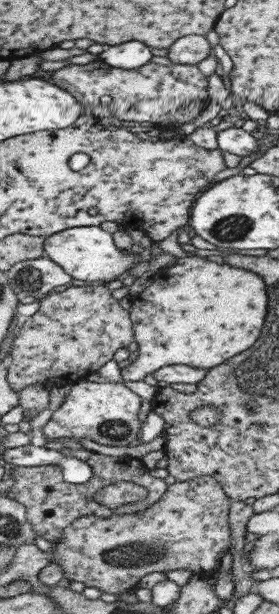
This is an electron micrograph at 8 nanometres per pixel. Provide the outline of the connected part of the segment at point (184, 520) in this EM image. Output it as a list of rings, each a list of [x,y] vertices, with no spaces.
[[[196,477],[195,479],[190,479],[189,481],[179,481],[175,484],[168,486],[167,491],[163,493],[163,496],[156,502],[153,503],[148,509],[144,511],[131,513],[131,514],[112,514],[108,517],[100,517],[99,515],[85,515],[79,517],[75,522],[72,522],[67,528],[65,528],[62,537],[54,542],[53,555],[55,555],[55,560],[53,564],[58,564],[63,569],[64,577],[67,580],[73,582],[83,582],[85,586],[91,586],[91,588],[99,588],[103,593],[107,594],[118,594],[121,595],[129,590],[134,590],[138,587],[138,582],[149,572],[164,572],[167,573],[170,570],[179,570],[179,568],[188,568],[193,573],[201,574],[205,577],[209,577],[219,571],[220,559],[222,553],[229,552],[230,540],[229,534],[231,531],[229,529],[229,523],[227,523],[229,506],[231,504],[231,499],[225,494],[223,488],[215,478],[213,477]]]

